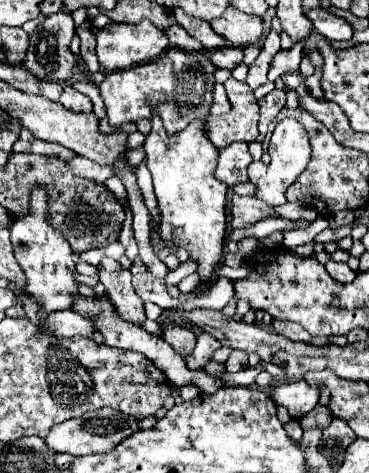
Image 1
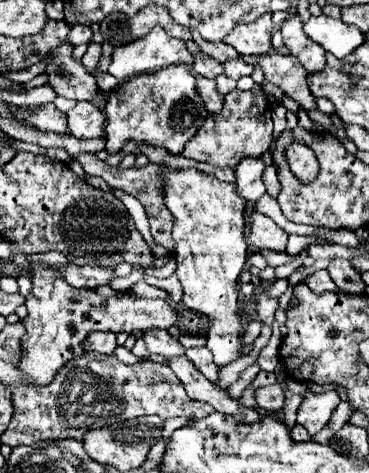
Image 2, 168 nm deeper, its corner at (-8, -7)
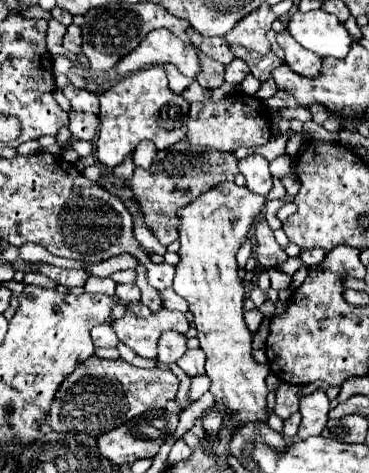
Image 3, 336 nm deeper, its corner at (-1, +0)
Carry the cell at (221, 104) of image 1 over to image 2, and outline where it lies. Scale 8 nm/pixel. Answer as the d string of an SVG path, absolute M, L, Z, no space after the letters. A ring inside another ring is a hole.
M196 76L196 90L204 102L204 108L208 112L220 112L222 108L222 94L218 94L216 90L216 82L214 80L208 80L208 78L202 78L202 76Z

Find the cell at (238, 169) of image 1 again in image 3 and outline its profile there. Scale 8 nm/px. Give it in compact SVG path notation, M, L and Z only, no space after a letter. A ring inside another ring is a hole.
M247 155L239 161L239 173L245 177L245 185L249 191L259 193L263 197L271 191L271 173L269 163L261 155Z

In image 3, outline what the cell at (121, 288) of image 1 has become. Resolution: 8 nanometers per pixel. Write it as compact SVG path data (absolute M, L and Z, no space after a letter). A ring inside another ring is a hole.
M169 331L169 333L163 333L163 335L161 335L161 341L159 341L159 355L157 355L157 359L159 359L161 363L169 365L169 363L177 361L185 351L187 351L185 335Z

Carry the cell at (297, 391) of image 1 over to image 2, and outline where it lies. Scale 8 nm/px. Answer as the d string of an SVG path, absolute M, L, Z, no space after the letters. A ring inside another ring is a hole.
M336 390L324 394L304 394L304 402L298 408L298 424L302 424L310 436L320 432L336 406L340 404L340 396Z

